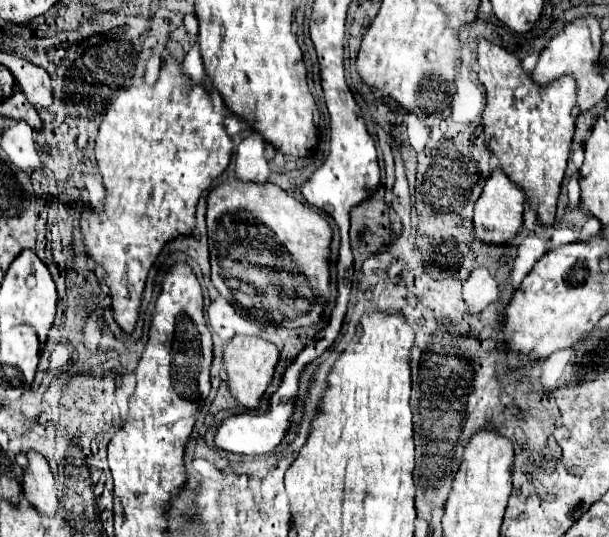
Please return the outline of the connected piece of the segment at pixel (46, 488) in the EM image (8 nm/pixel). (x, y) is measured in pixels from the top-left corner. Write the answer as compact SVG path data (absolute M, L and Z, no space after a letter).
M28 451L26 457L28 457L28 467L24 469L22 491L38 513L54 515L58 509L58 497L50 465L46 457L38 451Z

